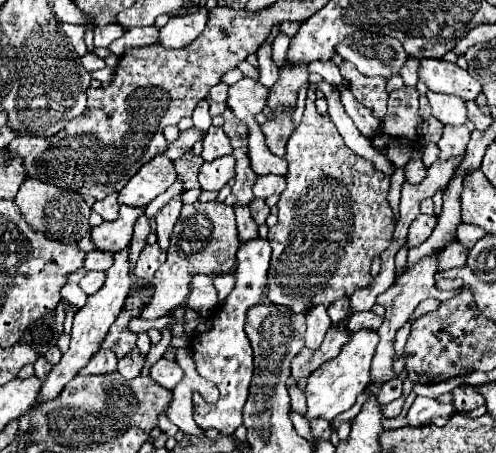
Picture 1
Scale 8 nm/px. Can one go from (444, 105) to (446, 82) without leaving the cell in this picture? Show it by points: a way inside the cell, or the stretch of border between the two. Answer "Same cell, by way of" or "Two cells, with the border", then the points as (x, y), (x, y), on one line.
Two cells, with the border (429, 89), (431, 91), (439, 92), (442, 94), (459, 96), (460, 98), (462, 98), (462, 100), (465, 100), (466, 102)

